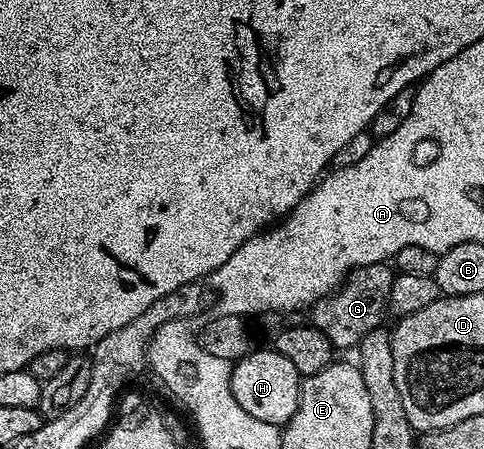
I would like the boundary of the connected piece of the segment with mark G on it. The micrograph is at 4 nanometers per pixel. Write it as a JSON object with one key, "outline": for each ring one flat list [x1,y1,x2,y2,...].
{"outline":[[389,262,364,265,349,272,337,291,329,298,320,299,314,304,313,326,318,327,320,333,328,337,328,341,335,349,357,348,358,342,368,333,372,333,372,329,383,326,382,314,385,316,388,311,395,274,395,268]]}

